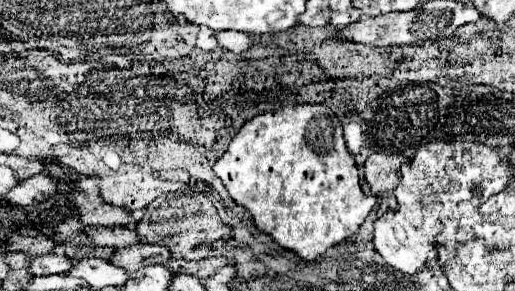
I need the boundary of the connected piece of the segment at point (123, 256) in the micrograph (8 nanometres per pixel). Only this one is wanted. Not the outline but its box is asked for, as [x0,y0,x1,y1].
[110,244,172,272]

